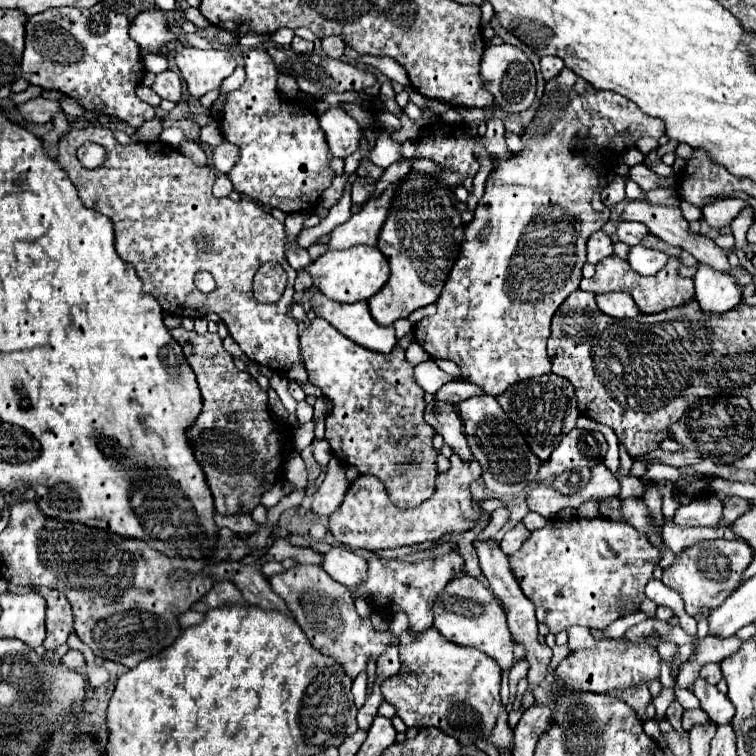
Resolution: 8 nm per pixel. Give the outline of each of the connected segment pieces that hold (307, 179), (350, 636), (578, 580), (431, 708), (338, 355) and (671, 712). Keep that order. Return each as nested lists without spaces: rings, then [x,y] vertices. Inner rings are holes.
[[[251,48],[247,52],[243,52],[243,66],[247,70],[247,80],[243,82],[241,88],[227,94],[223,114],[219,118],[223,138],[239,148],[239,160],[235,162],[235,166],[231,168],[231,172],[227,176],[233,182],[235,192],[249,196],[257,204],[263,204],[269,208],[279,208],[285,214],[311,212],[317,206],[323,190],[329,188],[331,176],[333,176],[333,172],[329,168],[329,160],[333,156],[327,148],[323,130],[317,124],[317,114],[303,100],[291,102],[291,100],[283,100],[279,96],[279,92],[277,92],[279,72],[265,48]]]
[[[297,564],[291,570],[267,578],[273,592],[279,594],[291,614],[295,616],[297,624],[307,634],[309,642],[323,654],[333,656],[343,664],[345,672],[355,678],[359,672],[365,670],[367,658],[377,658],[387,644],[393,640],[391,632],[375,632],[371,620],[363,620],[353,606],[353,598],[345,586],[335,582],[321,566],[315,564]]]
[[[555,518],[549,520],[541,530],[531,532],[523,546],[509,556],[509,566],[523,594],[535,604],[537,622],[547,624],[549,630],[557,634],[575,624],[587,628],[607,628],[615,618],[621,616],[619,598],[643,602],[645,584],[659,560],[661,552],[649,544],[645,534],[637,532],[629,524],[613,522],[609,518]]]
[[[435,628],[419,636],[403,632],[399,638],[401,668],[407,674],[391,676],[383,682],[385,700],[397,710],[405,726],[435,726],[451,734],[459,744],[475,746],[479,736],[499,752],[513,750],[513,730],[507,722],[507,710],[501,704],[501,668],[491,656],[449,642]]]
[[[313,318],[309,326],[305,326],[301,332],[301,356],[305,370],[309,374],[309,382],[319,386],[323,394],[333,402],[333,412],[325,420],[327,424],[325,440],[331,444],[333,454],[341,462],[355,466],[361,474],[375,474],[377,478],[381,478],[387,486],[391,502],[397,504],[399,508],[417,506],[427,498],[431,498],[437,476],[437,466],[435,466],[437,452],[433,450],[431,444],[435,432],[423,420],[425,392],[413,380],[413,366],[405,360],[405,350],[395,346],[389,354],[371,352],[345,338],[337,328],[333,328],[323,318]]]
[[[673,700],[673,702],[671,702],[671,706],[667,708],[665,718],[667,718],[667,720],[673,724],[673,728],[675,728],[677,732],[685,734],[685,730],[681,728],[681,716],[683,716],[683,708],[681,708],[681,704],[679,704],[677,700]]]

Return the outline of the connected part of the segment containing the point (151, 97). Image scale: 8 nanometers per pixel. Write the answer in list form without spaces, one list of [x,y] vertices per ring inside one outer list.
[[[139,84],[139,88],[135,88],[137,92],[137,96],[143,100],[143,102],[147,102],[147,104],[151,104],[151,106],[157,106],[159,102],[161,102],[161,98],[149,88],[149,86],[143,86],[143,84]]]

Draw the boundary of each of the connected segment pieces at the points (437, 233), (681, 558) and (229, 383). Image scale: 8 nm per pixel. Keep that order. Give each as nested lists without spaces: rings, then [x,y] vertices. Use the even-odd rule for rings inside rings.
[[[419,172],[407,174],[397,182],[389,216],[377,240],[377,248],[387,258],[391,274],[387,284],[367,300],[371,316],[379,324],[389,326],[399,318],[407,318],[417,308],[433,304],[445,286],[455,258],[459,258],[465,240],[463,232],[465,224],[461,212],[455,208],[455,198],[449,186]]]
[[[701,540],[675,556],[675,562],[663,572],[663,584],[677,590],[685,602],[689,616],[697,614],[703,606],[717,608],[737,586],[743,570],[749,566],[753,550],[741,540]]]
[[[179,326],[171,330],[171,336],[181,344],[201,390],[203,408],[197,420],[187,428],[187,440],[213,492],[215,510],[219,514],[251,512],[259,504],[261,494],[271,488],[263,484],[265,462],[287,450],[287,438],[273,432],[275,424],[267,406],[267,392],[261,390],[251,374],[235,368],[233,358],[225,352],[217,334],[197,334],[195,330],[189,332]],[[227,412],[235,412],[237,422],[227,422]]]

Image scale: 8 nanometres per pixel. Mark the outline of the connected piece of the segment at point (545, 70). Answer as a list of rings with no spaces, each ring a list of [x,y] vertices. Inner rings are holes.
[[[543,56],[541,58],[541,74],[545,80],[551,80],[555,78],[561,70],[563,70],[563,60],[557,58],[557,56]]]

